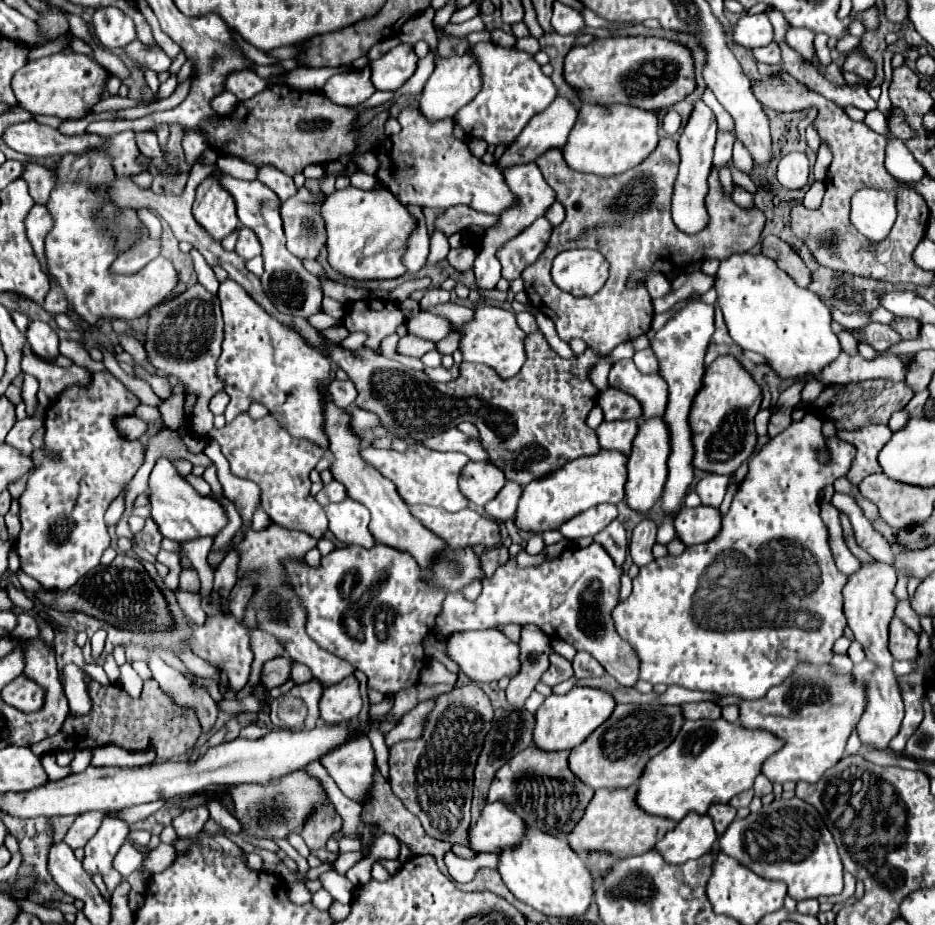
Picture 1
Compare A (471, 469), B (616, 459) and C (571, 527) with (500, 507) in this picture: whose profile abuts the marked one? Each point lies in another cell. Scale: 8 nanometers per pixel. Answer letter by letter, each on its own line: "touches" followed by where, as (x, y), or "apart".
A: touches (496, 494)
B: touches (518, 502)
C: apart

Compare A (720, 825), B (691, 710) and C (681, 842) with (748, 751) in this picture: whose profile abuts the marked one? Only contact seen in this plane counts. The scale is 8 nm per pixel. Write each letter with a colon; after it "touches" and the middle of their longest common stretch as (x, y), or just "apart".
A: touches (716, 803)
B: touches (704, 718)
C: touches (691, 812)

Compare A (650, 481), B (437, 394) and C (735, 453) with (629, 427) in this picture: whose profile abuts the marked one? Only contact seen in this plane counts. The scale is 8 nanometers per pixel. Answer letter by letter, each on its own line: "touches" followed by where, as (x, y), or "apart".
A: touches (634, 438)
B: touches (598, 439)
C: apart

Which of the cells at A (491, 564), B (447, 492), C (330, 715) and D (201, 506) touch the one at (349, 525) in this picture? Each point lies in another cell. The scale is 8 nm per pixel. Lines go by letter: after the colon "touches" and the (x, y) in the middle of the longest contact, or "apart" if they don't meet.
A: apart
B: apart
C: apart
D: apart

